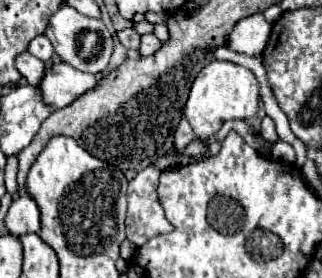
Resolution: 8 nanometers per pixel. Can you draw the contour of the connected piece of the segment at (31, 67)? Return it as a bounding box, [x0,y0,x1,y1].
[16,52,46,84]

